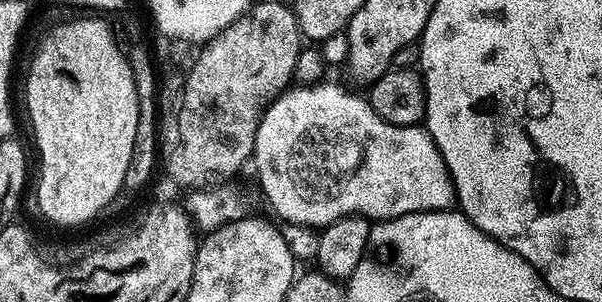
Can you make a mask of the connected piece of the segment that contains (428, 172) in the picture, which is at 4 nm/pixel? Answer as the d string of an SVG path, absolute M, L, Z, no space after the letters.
M320 80L314 84L295 84L283 91L276 98L272 98L269 105L264 109L263 117L259 119L257 136L255 137L255 153L253 155L253 166L259 173L259 186L263 189L263 194L267 197L272 208L280 214L283 222L296 222L322 228L329 223L335 222L339 218L348 216L366 216L371 220L382 220L384 218L396 218L406 214L416 214L417 212L429 212L430 210L449 210L455 202L455 185L451 179L449 168L437 148L437 144L432 140L430 134L422 125L398 126L389 124L373 112L370 101L359 94L354 94L351 90L346 90L343 86L338 86L335 82Z

